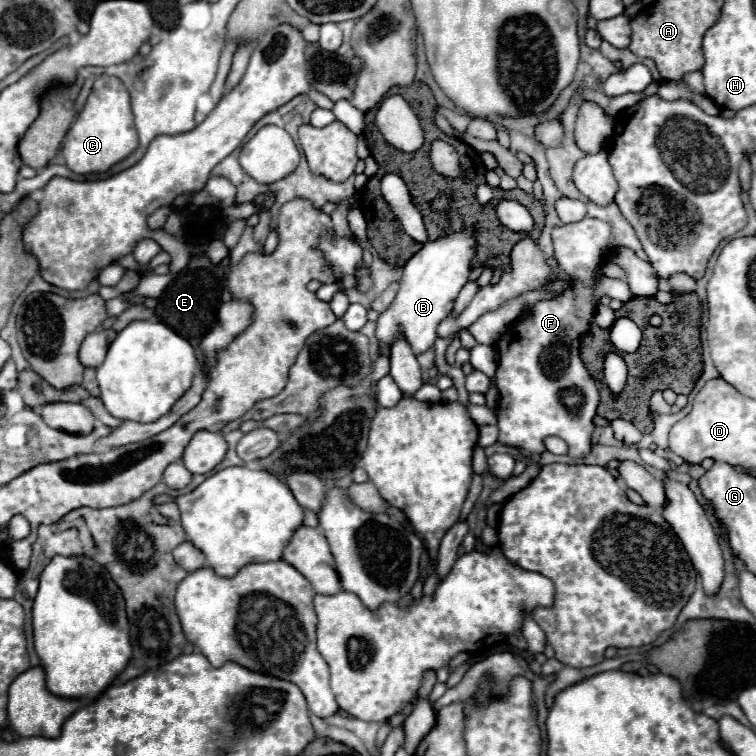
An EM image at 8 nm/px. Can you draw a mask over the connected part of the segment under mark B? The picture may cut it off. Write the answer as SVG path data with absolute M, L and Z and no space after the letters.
M458 230L426 242L406 264L400 280L400 292L392 306L380 314L376 322L376 336L380 344L392 344L396 334L402 334L416 354L426 352L436 340L438 324L452 312L454 300L472 272L472 258L476 256L476 234L472 230Z

